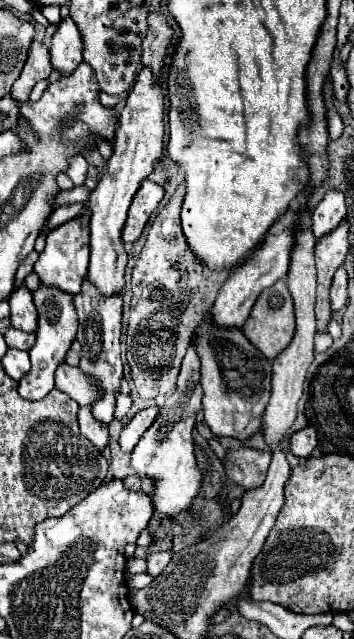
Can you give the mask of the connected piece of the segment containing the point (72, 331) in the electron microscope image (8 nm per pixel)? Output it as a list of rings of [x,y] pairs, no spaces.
[[[39,286],[37,292],[33,292],[33,300],[39,312],[39,330],[37,330],[37,342],[31,348],[31,364],[33,370],[19,382],[19,394],[27,400],[39,400],[47,396],[55,388],[55,370],[59,364],[65,362],[65,354],[71,348],[75,334],[77,334],[77,314],[71,306],[71,296],[63,294],[61,290]]]

